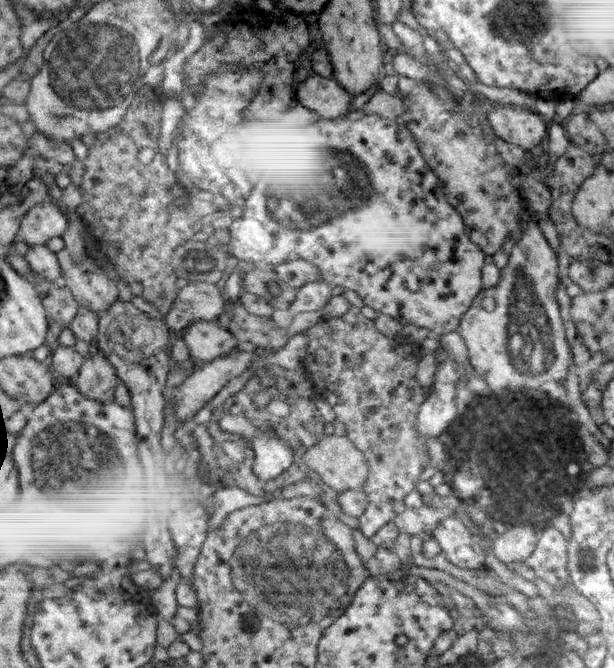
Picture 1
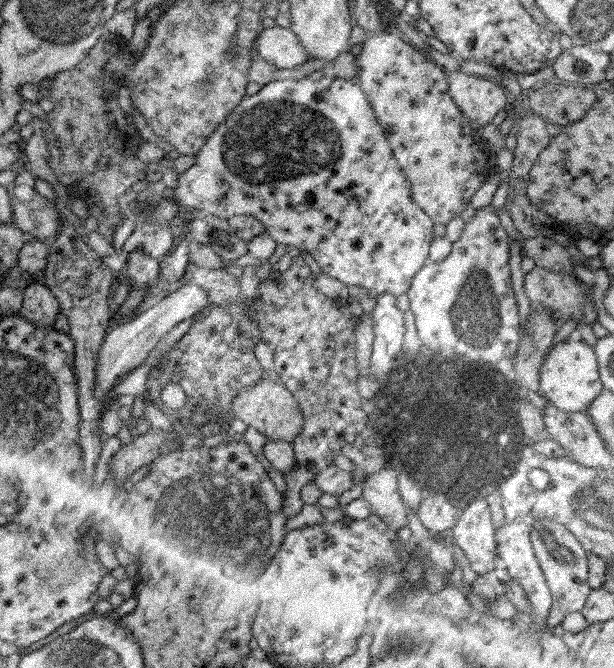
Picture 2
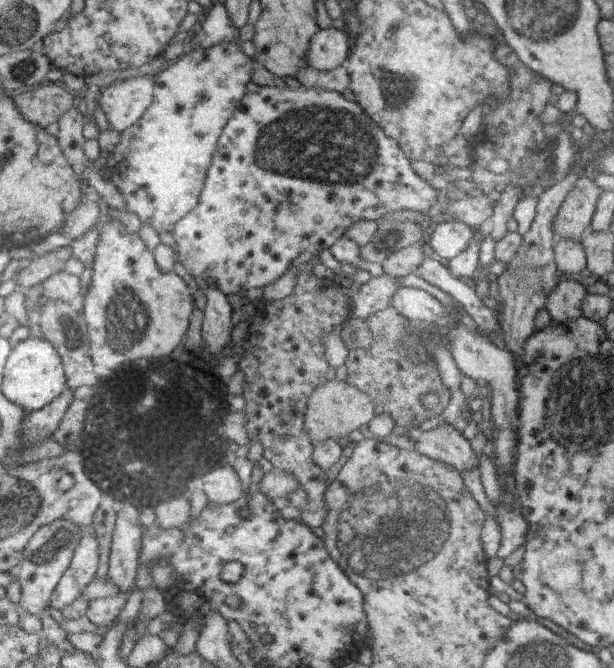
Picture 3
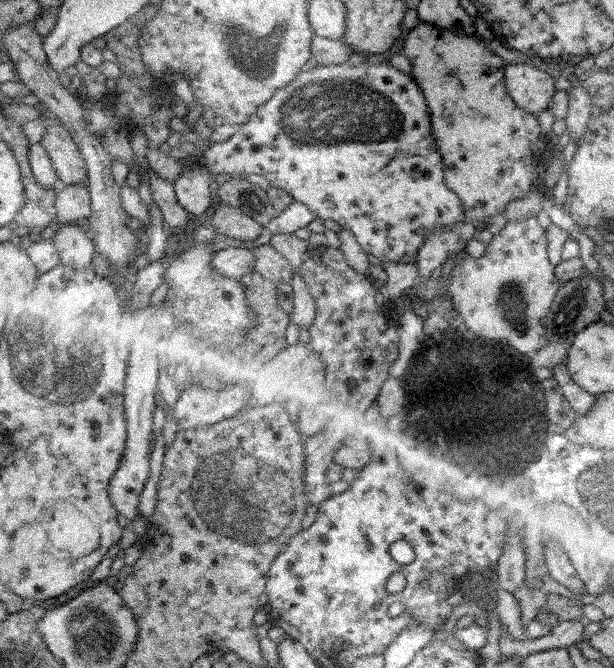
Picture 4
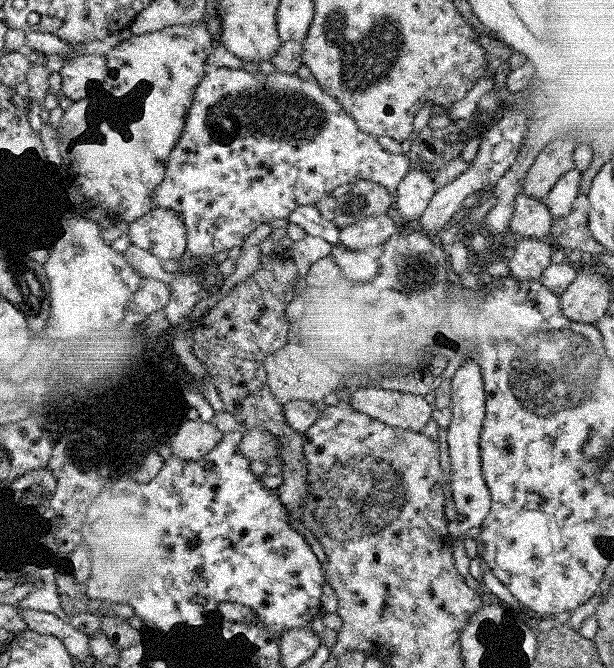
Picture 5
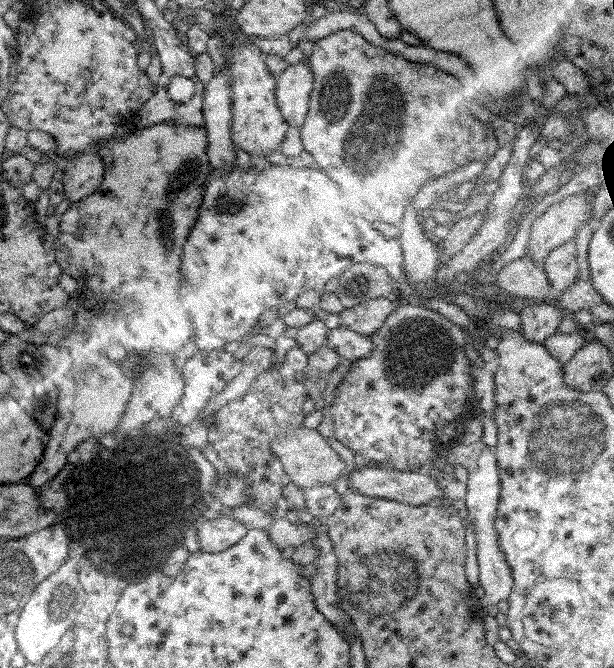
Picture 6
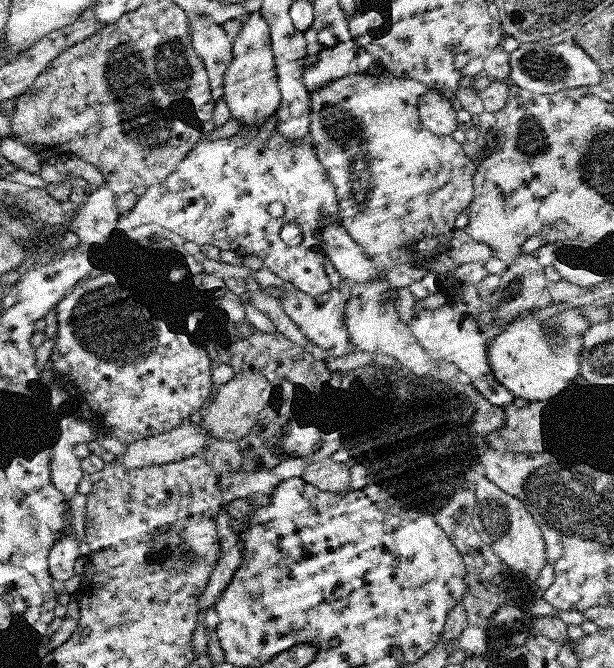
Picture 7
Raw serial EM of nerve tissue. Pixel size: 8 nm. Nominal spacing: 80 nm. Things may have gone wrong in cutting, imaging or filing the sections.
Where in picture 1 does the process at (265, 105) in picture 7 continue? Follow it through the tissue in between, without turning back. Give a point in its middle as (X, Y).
(347, 24)

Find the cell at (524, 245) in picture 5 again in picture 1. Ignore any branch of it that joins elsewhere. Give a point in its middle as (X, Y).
(98, 378)

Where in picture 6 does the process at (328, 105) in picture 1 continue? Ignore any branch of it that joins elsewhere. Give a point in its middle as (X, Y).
(293, 85)

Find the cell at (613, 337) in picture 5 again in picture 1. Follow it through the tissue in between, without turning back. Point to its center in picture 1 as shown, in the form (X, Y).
(5, 482)

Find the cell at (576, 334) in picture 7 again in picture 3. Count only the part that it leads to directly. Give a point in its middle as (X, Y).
(33, 375)

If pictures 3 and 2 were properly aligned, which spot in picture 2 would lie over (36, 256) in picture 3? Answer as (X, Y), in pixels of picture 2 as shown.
(568, 253)

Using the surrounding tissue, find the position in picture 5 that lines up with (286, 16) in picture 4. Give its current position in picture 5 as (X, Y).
(332, 20)

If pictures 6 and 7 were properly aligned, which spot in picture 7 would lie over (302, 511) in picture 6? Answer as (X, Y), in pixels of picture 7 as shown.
(246, 465)

